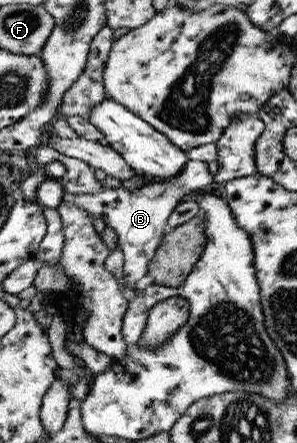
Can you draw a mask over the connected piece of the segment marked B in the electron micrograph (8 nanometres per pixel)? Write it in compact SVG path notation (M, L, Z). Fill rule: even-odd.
M188 159L182 173L169 181L146 180L140 188L130 191L123 186L115 189L100 187L90 194L72 194L65 192L63 202L75 204L89 213L92 218L104 220L107 226L116 231L117 248L124 255L123 271L125 272L122 290L131 290L133 284L147 274L149 265L161 245L161 241L169 230L168 220L177 208L180 198L186 199L191 192L200 191L214 180L214 175L208 169L208 163Z

